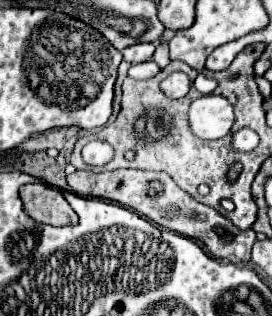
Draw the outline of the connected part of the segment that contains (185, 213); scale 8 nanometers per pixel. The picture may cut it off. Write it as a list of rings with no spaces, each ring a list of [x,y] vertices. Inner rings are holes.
[[[116,169],[104,173],[74,171],[66,177],[70,191],[84,197],[100,197],[116,201],[128,209],[134,209],[140,215],[146,215],[160,227],[172,229],[184,237],[198,239],[216,259],[228,259],[230,263],[248,263],[250,249],[254,245],[254,231],[240,231],[232,225],[230,219],[220,215],[216,209],[198,203],[186,191],[182,191],[174,179],[158,171],[134,171],[134,169]]]

